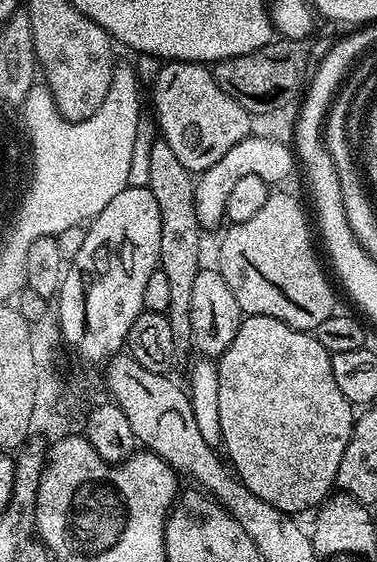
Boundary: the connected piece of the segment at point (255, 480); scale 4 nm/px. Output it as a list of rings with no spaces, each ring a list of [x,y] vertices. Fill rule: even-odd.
[[[253,314],[244,317],[240,321],[239,331],[233,340],[233,344],[229,344],[229,348],[223,354],[223,357],[218,359],[217,365],[220,390],[220,422],[221,432],[223,433],[221,446],[223,450],[227,449],[228,455],[226,454],[226,457],[229,462],[229,457],[231,457],[232,463],[230,462],[230,465],[233,467],[239,481],[242,482],[245,488],[249,488],[249,492],[253,492],[261,500],[273,504],[284,514],[295,516],[298,515],[298,510],[303,510],[306,506],[318,507],[332,493],[337,468],[345,456],[345,448],[351,440],[351,432],[355,429],[356,420],[356,415],[351,414],[353,404],[343,395],[338,381],[335,379],[332,355],[316,340],[314,333],[295,330],[292,326],[287,326],[276,318]]]

